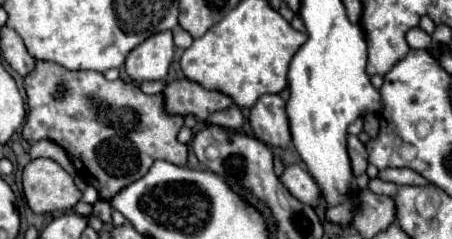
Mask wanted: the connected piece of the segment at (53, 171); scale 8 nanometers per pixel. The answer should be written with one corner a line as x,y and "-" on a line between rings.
36,158
26,164
22,188
28,206
36,214
66,212
82,198
72,176
50,158

